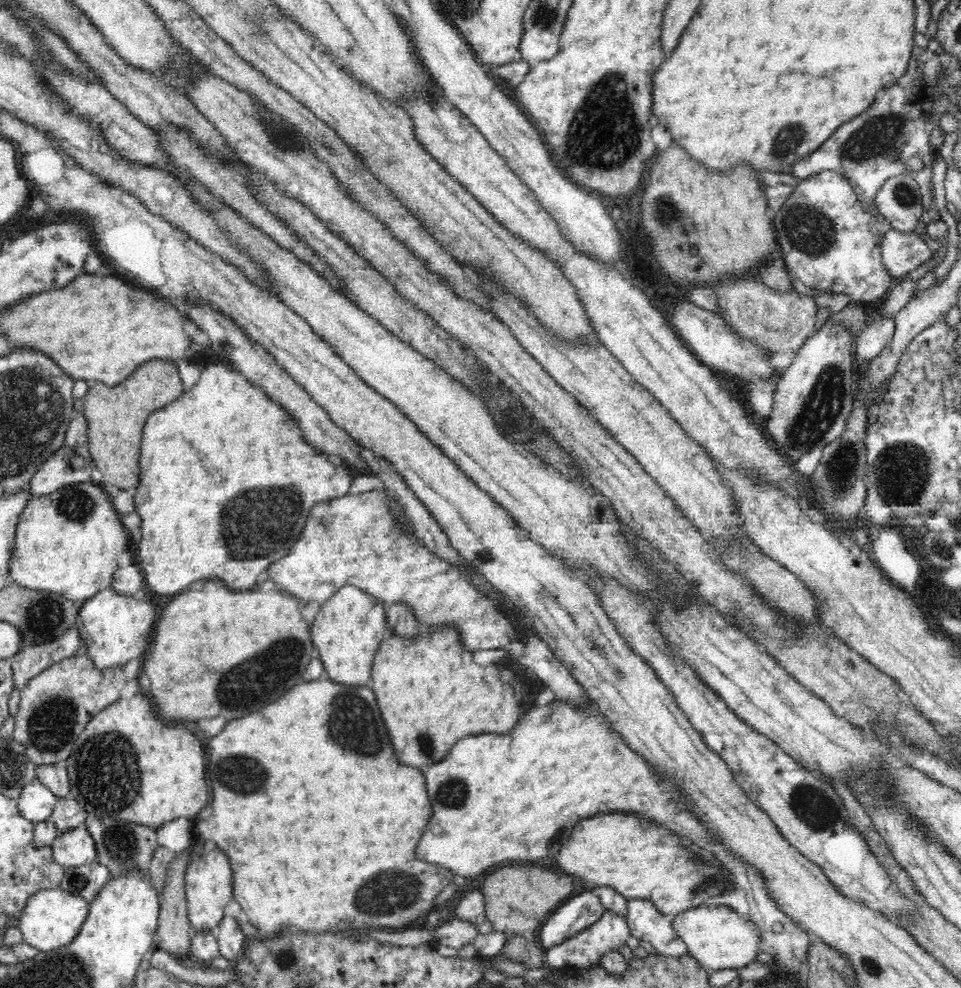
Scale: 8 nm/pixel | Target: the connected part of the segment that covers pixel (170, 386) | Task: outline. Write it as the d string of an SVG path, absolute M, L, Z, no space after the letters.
M154 360L142 365L124 382L110 386L105 382L93 379L83 398L83 413L88 419L88 446L96 466L102 472L105 481L119 488L119 491L137 490L141 484L140 456L142 454L142 432L146 420L153 412L177 401L185 393L184 383L180 377L179 367L172 362Z

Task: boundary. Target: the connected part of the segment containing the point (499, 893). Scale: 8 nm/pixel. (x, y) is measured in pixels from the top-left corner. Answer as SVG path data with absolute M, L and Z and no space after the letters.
M509 866L487 876L481 889L486 899L486 920L492 922L493 929L529 935L538 930L537 925L542 924L550 912L570 898L569 894L574 892L574 875L564 873L558 866Z

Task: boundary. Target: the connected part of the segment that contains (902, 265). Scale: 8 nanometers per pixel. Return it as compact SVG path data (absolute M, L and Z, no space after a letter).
M889 230L882 240L882 262L894 277L912 272L932 257L932 248L917 230L900 232Z

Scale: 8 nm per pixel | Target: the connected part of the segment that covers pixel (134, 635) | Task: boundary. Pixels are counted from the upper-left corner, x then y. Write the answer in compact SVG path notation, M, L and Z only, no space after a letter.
M138 565L117 568L110 588L102 590L81 604L78 627L84 634L83 649L88 650L94 663L102 669L130 662L146 652L154 640L154 626L160 616L158 606L141 594L144 573Z

